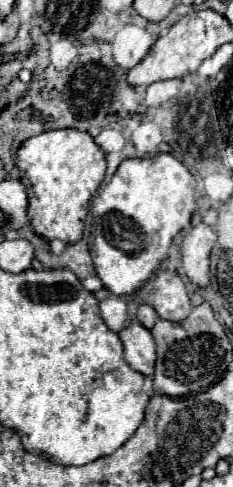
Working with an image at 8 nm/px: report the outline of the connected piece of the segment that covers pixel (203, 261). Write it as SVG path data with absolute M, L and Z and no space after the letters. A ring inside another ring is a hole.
M200 222L182 240L182 264L188 280L200 288L210 284L210 252L216 242L216 232Z

